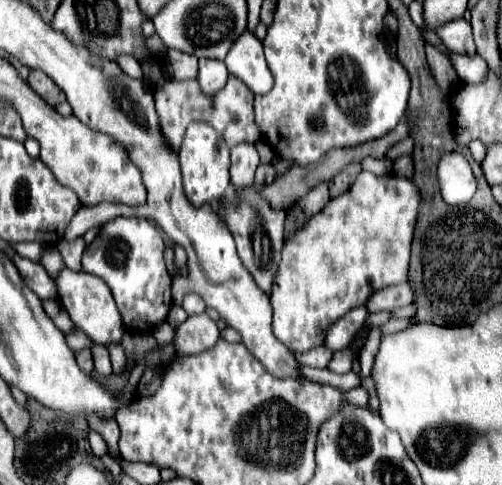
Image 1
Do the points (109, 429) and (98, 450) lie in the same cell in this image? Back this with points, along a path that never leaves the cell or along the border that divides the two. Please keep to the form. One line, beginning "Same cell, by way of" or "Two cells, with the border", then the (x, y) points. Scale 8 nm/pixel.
Two cells, with the border (90, 431), (99, 432), (103, 436), (104, 440), (107, 442), (107, 445), (109, 446), (109, 451), (111, 453), (110, 455)

